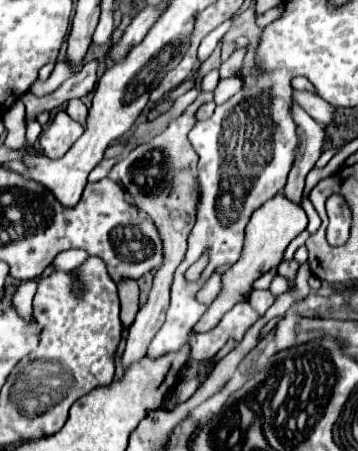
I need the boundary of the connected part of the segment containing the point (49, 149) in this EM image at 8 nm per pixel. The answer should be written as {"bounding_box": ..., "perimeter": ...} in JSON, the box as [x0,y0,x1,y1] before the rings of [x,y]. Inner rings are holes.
{"bounding_box":[38,111,84,159],"perimeter":[[[58,111],[54,121],[42,131],[38,143],[46,157],[60,159],[80,139],[82,133],[84,133],[84,129],[80,123],[72,121],[66,111]]]}

